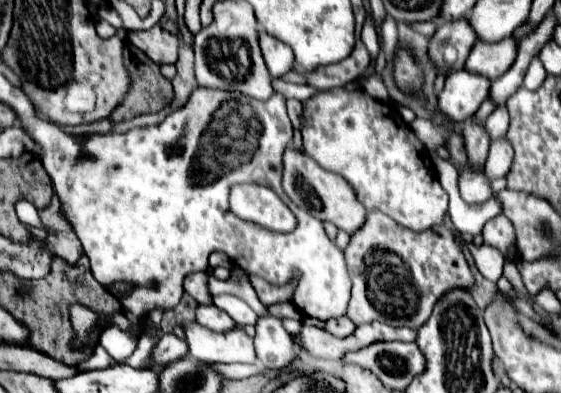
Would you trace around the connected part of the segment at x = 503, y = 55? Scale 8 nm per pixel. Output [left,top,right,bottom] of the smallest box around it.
[467,36,517,80]

